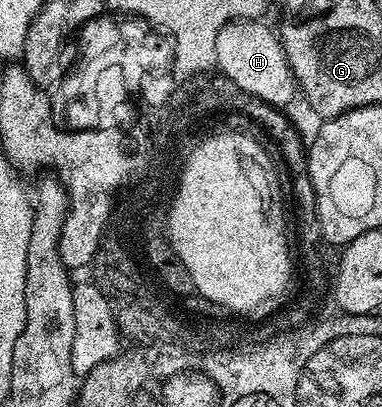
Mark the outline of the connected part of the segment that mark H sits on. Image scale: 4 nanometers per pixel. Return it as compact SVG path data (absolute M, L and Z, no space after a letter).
M241 19L224 25L216 40L215 68L242 91L262 99L267 105L287 107L298 97L298 86L288 68L288 56L280 45L277 30L264 23L260 19Z

